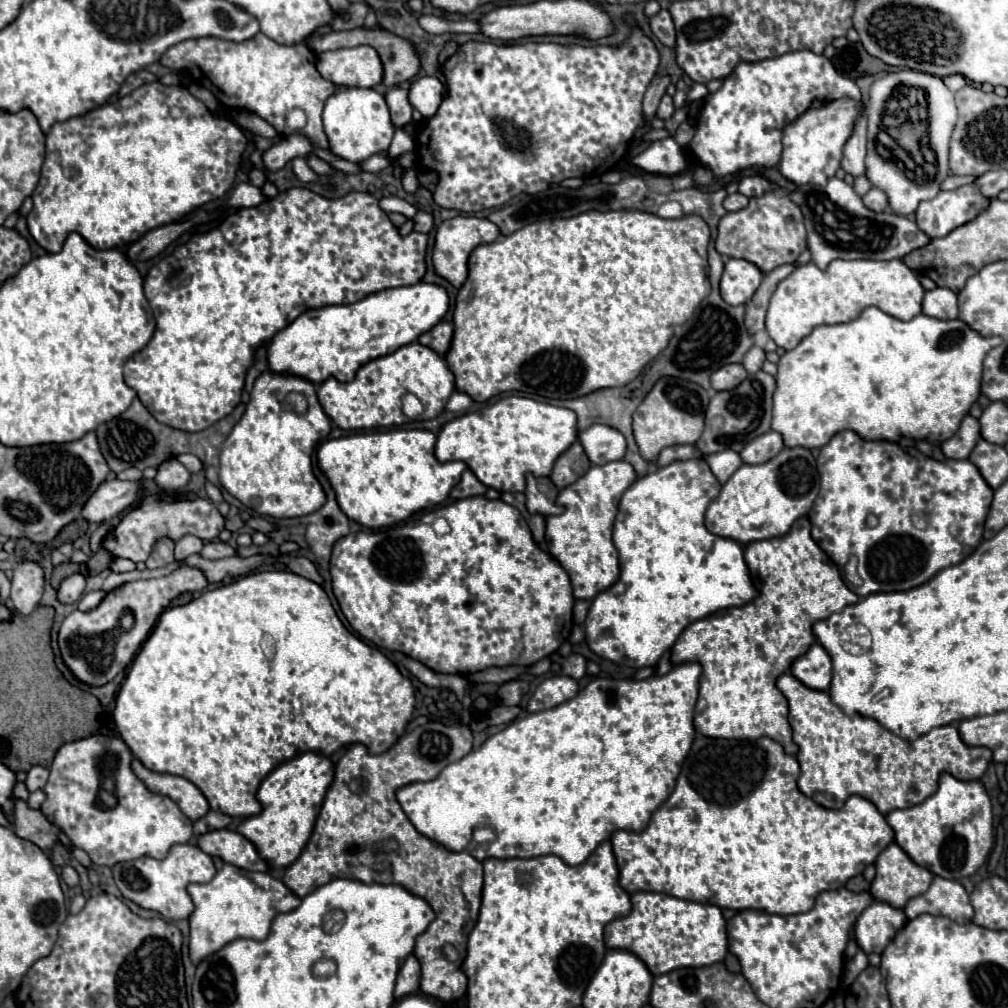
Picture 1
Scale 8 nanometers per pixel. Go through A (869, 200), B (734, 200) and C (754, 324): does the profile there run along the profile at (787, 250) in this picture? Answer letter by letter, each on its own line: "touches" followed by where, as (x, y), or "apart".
A: apart
B: touches (741, 208)
C: touches (778, 267)

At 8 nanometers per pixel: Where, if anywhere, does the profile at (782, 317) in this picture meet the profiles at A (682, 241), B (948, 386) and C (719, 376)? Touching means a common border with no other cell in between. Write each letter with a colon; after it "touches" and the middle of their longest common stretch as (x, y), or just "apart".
A: apart
B: touches (852, 320)
C: apart

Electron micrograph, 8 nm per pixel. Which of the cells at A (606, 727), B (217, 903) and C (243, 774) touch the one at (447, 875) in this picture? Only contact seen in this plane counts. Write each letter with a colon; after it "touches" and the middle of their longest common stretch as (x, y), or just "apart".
A: touches (414, 825)
B: touches (290, 888)
C: touches (379, 752)

